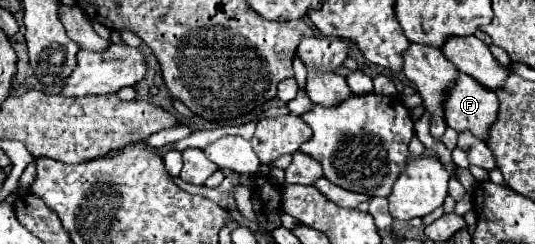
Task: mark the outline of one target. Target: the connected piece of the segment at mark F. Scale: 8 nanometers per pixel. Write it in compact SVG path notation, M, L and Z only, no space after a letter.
M460 72L460 76L456 78L456 88L452 88L452 92L448 92L448 100L444 100L446 124L450 128L454 128L456 132L470 130L474 136L486 140L488 126L496 120L496 112L498 112L496 94L488 92L488 88L484 88L482 84L476 84L476 80L472 80L472 76L464 76Z

